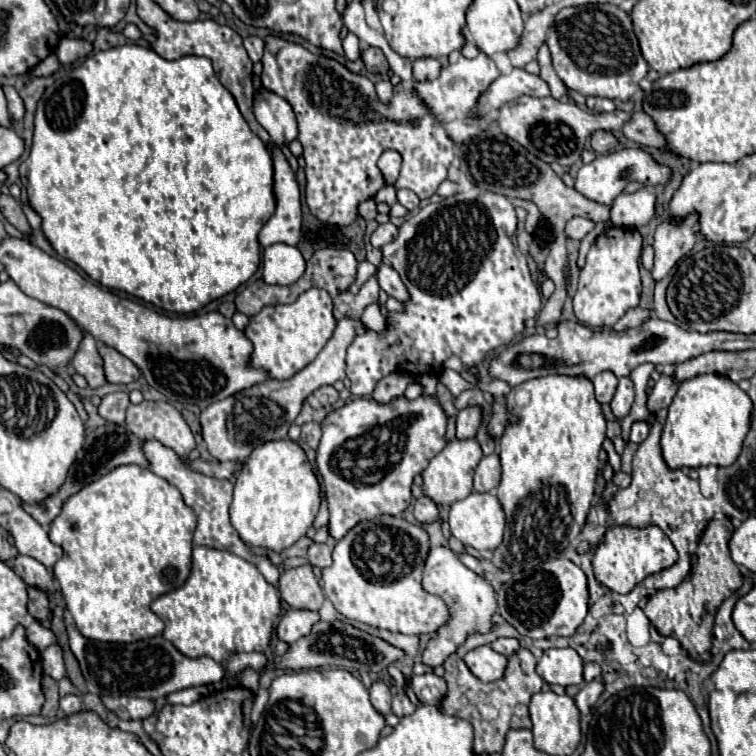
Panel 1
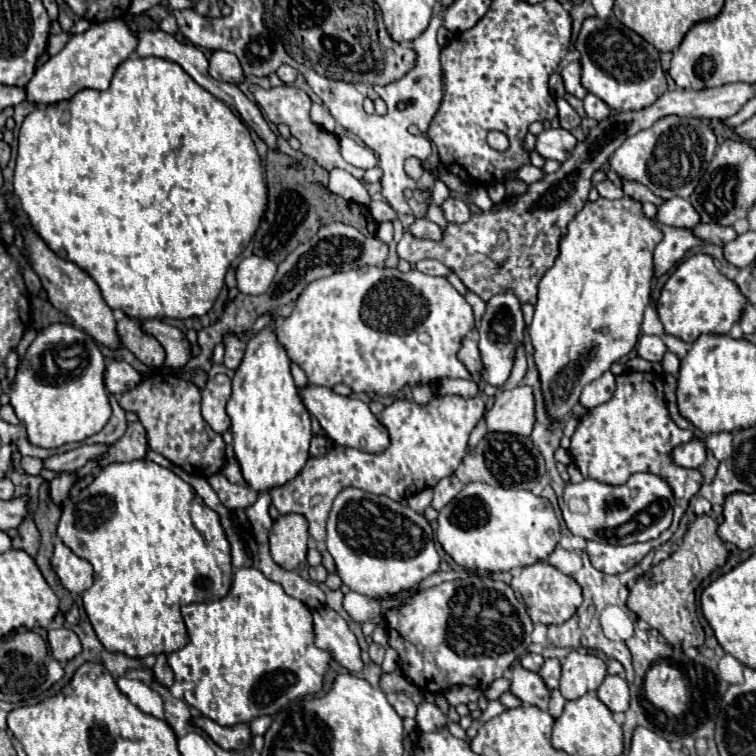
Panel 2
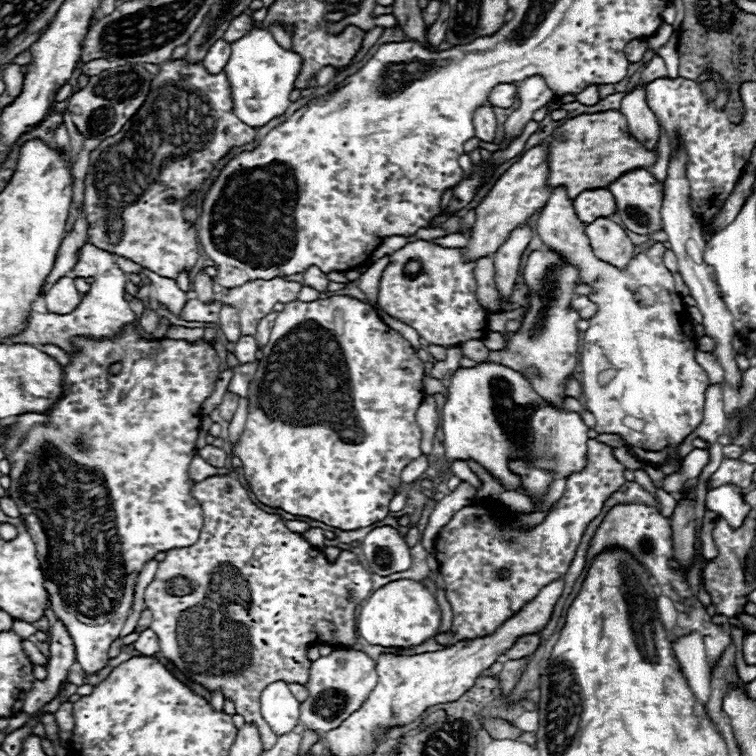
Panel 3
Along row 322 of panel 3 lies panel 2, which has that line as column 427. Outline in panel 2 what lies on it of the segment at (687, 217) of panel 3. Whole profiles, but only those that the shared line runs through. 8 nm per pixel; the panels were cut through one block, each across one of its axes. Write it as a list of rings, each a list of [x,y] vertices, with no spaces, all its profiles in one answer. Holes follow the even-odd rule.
[[[422,702],[418,706],[416,722],[418,722],[418,730],[422,730],[422,732],[436,732],[436,730],[440,730],[440,728],[444,728],[448,724],[448,718],[446,718],[446,714],[442,714],[438,710],[436,704]]]

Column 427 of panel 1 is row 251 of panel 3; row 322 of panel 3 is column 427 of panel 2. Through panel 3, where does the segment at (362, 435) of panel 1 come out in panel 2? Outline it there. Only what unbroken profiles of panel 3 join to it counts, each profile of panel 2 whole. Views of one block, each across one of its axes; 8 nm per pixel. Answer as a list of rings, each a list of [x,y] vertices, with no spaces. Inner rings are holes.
[[[436,396],[430,404],[420,406],[416,402],[398,400],[384,408],[378,416],[390,432],[390,446],[380,454],[364,450],[350,450],[334,444],[326,456],[310,458],[296,478],[284,486],[272,488],[268,494],[280,514],[298,512],[304,514],[310,524],[310,536],[316,542],[326,538],[326,520],[336,494],[348,486],[384,494],[392,500],[410,498],[412,494],[436,486],[442,478],[456,470],[456,464],[468,452],[468,436],[485,411],[485,401],[476,396],[470,399],[460,396]]]

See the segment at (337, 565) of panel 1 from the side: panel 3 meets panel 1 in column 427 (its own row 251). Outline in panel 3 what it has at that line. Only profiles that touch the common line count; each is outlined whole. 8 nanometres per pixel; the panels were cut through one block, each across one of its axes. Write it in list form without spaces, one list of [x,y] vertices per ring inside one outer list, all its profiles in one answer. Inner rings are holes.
[[[598,218],[586,226],[586,236],[596,258],[624,270],[634,256],[634,244],[626,236],[624,228],[610,218]],[[534,250],[528,256],[522,278],[528,288],[528,306],[520,322],[520,330],[506,332],[506,348],[492,352],[488,360],[520,372],[540,398],[554,408],[564,408],[566,382],[574,376],[580,346],[580,332],[576,328],[580,314],[570,306],[570,302],[578,296],[574,288],[582,284],[582,280],[578,276],[578,268],[574,268],[554,250]],[[526,368],[536,368],[538,376],[526,376]]]

